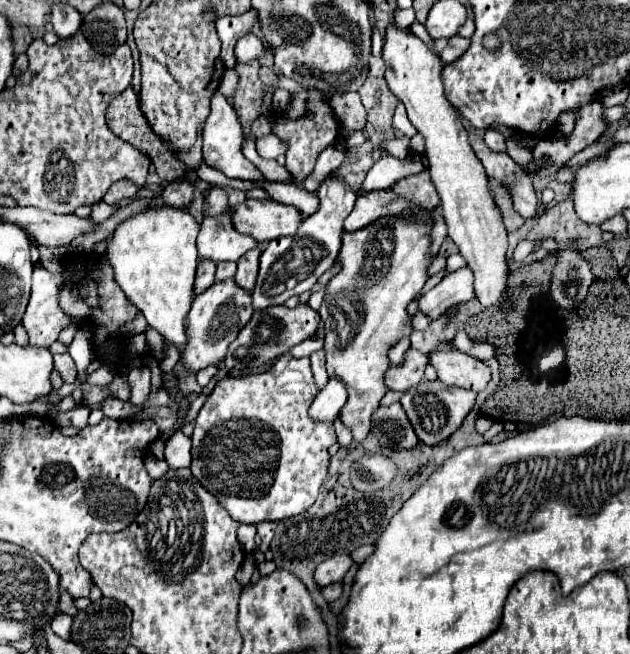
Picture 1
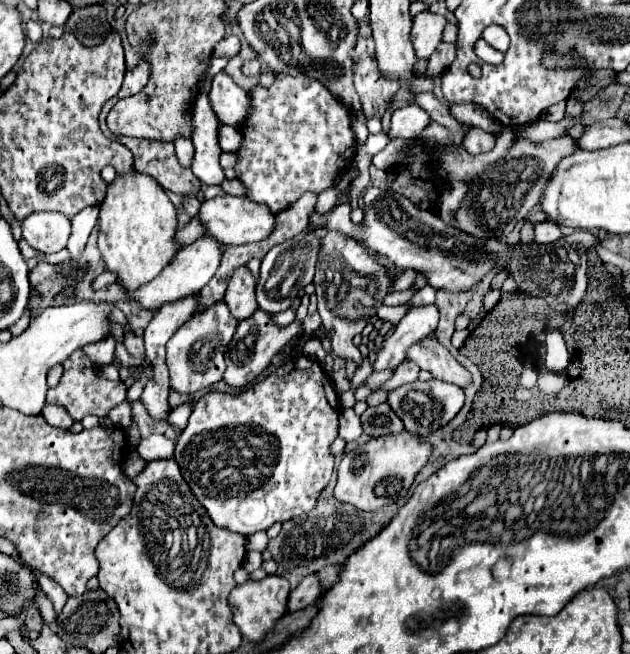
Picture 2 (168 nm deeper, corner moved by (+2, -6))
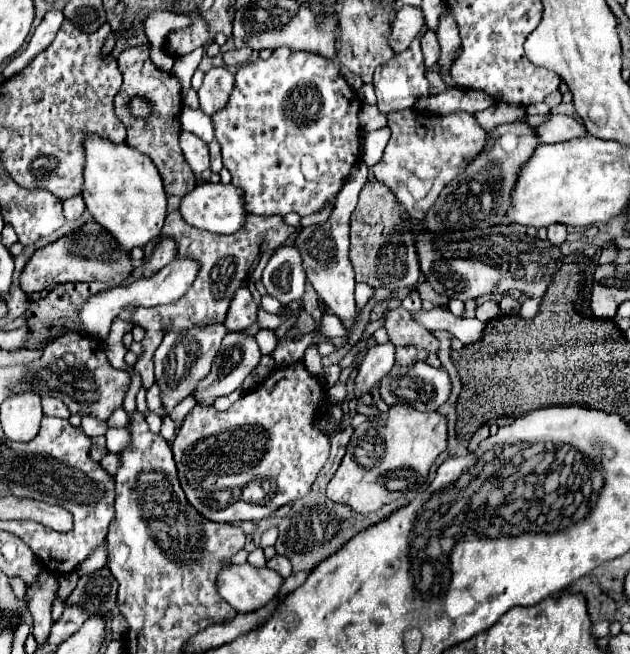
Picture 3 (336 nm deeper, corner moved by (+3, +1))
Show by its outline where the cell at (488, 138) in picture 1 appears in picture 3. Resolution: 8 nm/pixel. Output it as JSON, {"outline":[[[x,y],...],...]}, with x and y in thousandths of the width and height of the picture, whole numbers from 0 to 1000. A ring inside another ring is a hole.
{"outline":[[[643,167],[621,173],[614,182],[621,213],[611,225],[608,243],[592,255],[592,268],[627,295],[630,307],[643,313],[652,332],[671,335],[694,307],[700,289],[732,268],[729,261],[735,261],[741,249],[770,225],[770,200],[744,173],[678,179],[675,173]]]}

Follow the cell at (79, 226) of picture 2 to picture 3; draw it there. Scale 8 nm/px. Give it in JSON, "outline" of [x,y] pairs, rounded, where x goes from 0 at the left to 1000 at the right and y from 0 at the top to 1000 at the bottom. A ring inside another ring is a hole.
{"outline":[[[129,298],[100,307],[100,323],[103,323],[103,335],[106,338],[122,338],[135,326],[135,320],[138,320],[138,313],[135,313]]]}

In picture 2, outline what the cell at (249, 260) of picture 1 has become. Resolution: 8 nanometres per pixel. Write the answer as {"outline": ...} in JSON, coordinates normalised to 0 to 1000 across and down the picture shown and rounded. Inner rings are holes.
{"outline":[[[390,407],[378,410],[362,431],[362,443],[356,456],[356,462],[365,471],[365,480],[375,489],[390,489],[410,471],[403,443],[406,443],[406,428],[400,425],[397,413]]]}

